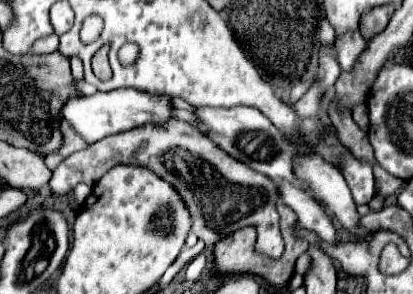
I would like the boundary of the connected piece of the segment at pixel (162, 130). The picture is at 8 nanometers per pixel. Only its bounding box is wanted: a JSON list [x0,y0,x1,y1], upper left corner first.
[50,119,284,257]

